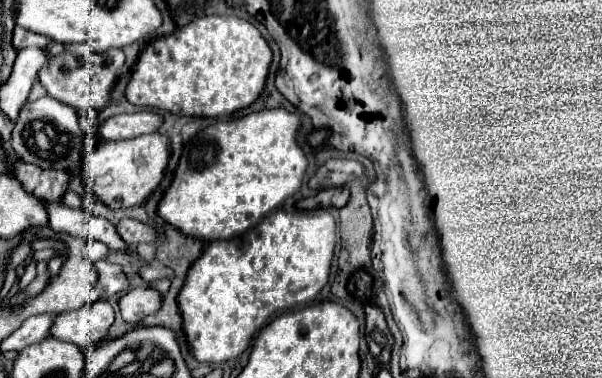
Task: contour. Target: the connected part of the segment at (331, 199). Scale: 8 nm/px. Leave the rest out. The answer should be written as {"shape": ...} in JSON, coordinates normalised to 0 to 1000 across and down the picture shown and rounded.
{"shape":[[[545,495],[525,511],[525,537],[532,548],[568,548],[578,526],[578,495]]]}

